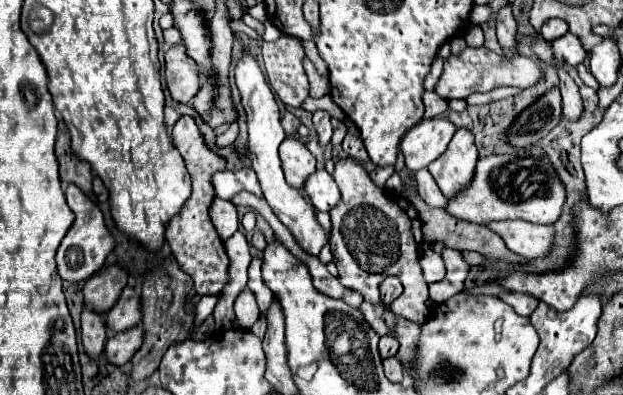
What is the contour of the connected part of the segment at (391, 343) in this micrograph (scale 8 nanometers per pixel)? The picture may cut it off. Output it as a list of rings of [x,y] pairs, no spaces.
[[[393,335],[381,337],[381,341],[379,341],[379,353],[381,353],[383,359],[395,357],[397,355],[397,349],[399,349],[399,345],[397,345],[397,339]]]

